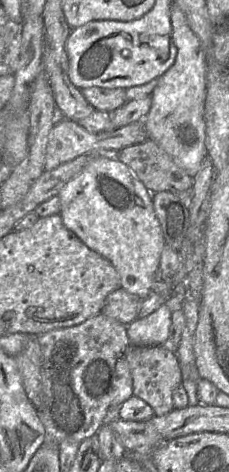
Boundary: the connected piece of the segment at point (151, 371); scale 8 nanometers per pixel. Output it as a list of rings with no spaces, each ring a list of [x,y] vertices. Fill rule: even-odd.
[[[130,345],[123,357],[127,360],[133,380],[133,395],[148,403],[155,415],[163,416],[174,409],[173,392],[182,385],[182,373],[176,353],[163,347]]]

